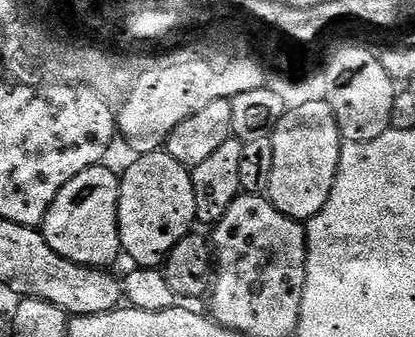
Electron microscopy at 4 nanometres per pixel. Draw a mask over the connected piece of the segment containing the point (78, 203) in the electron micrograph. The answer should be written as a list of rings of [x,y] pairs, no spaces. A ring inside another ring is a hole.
[[[105,167],[88,168],[83,170],[83,174],[75,174],[75,178],[59,190],[55,202],[51,202],[39,229],[55,254],[77,264],[113,266],[109,264],[115,263],[117,256],[122,255],[117,221],[121,177],[116,171],[113,173]]]

